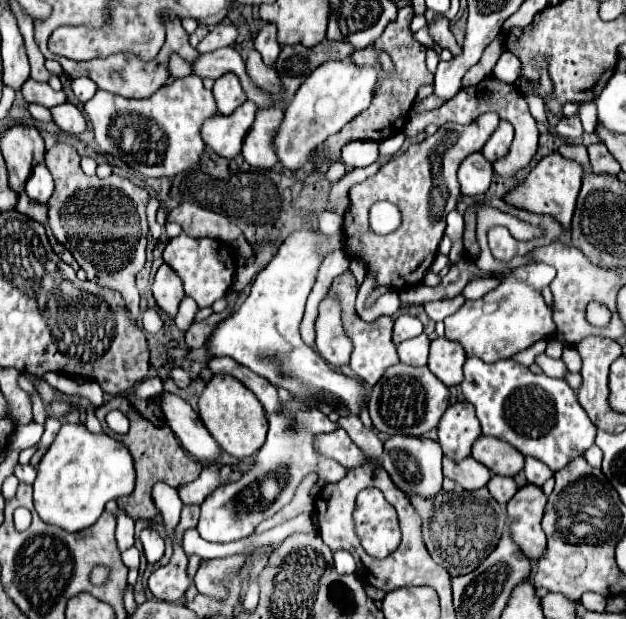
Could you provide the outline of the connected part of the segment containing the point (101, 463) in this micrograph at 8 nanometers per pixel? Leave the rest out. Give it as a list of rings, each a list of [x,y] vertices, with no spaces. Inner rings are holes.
[[[64,423],[38,465],[34,507],[42,521],[76,533],[94,525],[108,501],[130,495],[134,481],[134,461],[124,443],[106,433],[90,433],[84,425]]]

